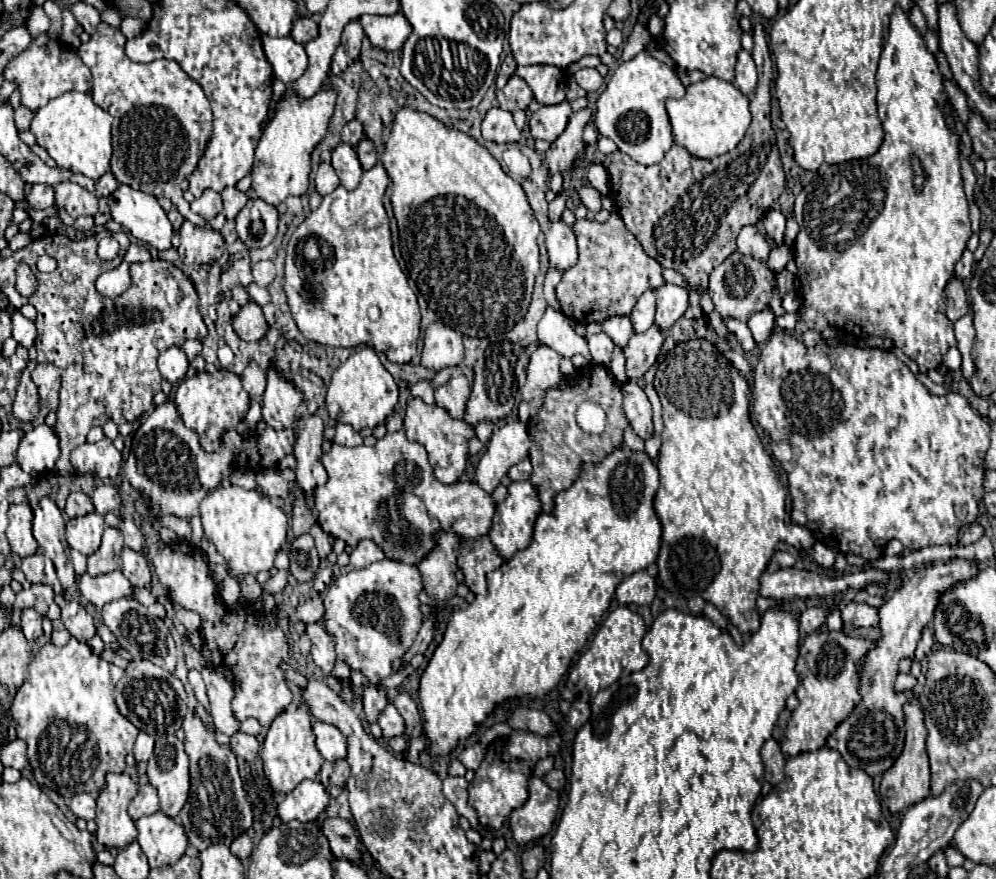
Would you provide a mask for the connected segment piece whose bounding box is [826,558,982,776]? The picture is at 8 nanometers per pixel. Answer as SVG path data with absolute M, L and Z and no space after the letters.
M952 558L948 562L932 562L916 570L916 574L906 580L896 592L892 592L884 606L880 608L880 630L882 638L876 640L876 648L868 652L866 664L860 672L860 694L862 702L852 710L852 714L836 728L828 738L828 746L838 750L850 768L866 770L870 776L884 774L902 754L904 746L904 704L910 698L898 698L894 692L894 680L898 676L898 662L902 658L914 658L916 644L920 640L922 628L932 620L934 606L942 596L942 590L950 590L966 578L978 574L980 562L966 558Z

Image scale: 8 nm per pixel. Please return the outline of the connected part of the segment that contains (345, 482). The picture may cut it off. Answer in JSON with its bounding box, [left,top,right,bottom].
[314,430,496,564]

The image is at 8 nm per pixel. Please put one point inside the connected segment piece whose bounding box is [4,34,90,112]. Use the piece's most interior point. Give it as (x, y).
(46, 69)

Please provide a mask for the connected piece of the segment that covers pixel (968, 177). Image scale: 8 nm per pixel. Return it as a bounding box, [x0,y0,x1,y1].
[962,156,976,202]

